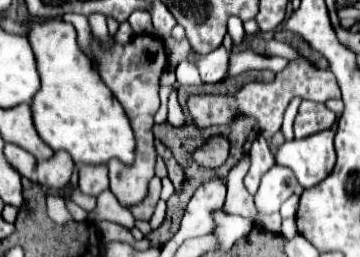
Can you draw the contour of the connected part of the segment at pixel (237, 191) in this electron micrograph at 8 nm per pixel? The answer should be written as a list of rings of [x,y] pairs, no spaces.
[[[244,156],[228,172],[228,196],[224,202],[224,212],[254,218],[254,214],[256,214],[254,198],[246,192],[246,188],[242,184],[248,168],[250,168],[250,156]]]

